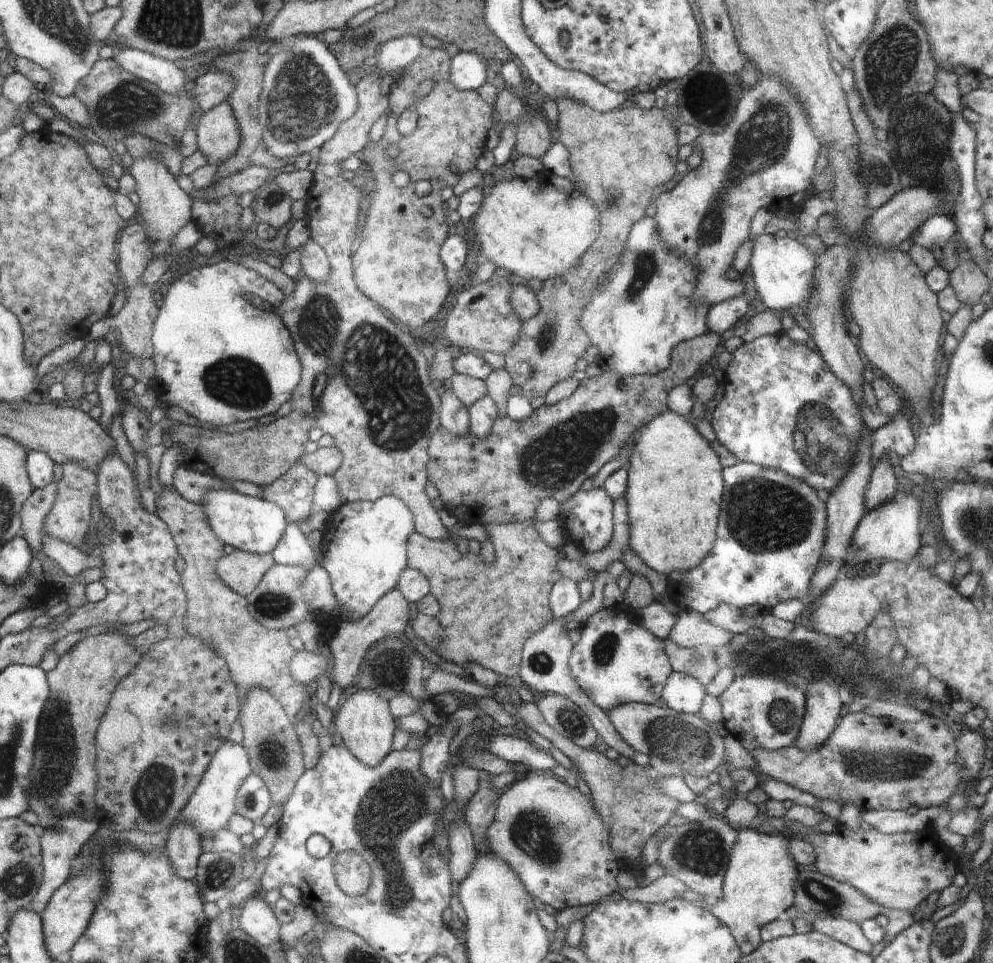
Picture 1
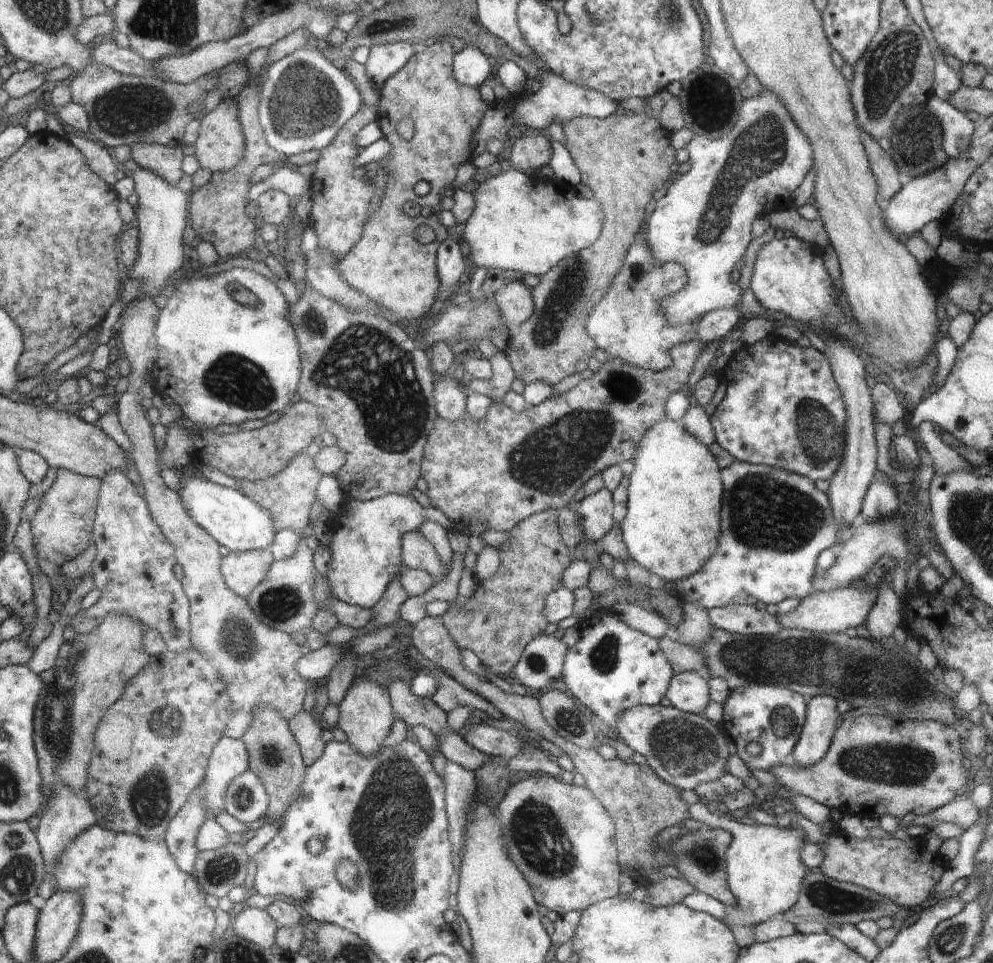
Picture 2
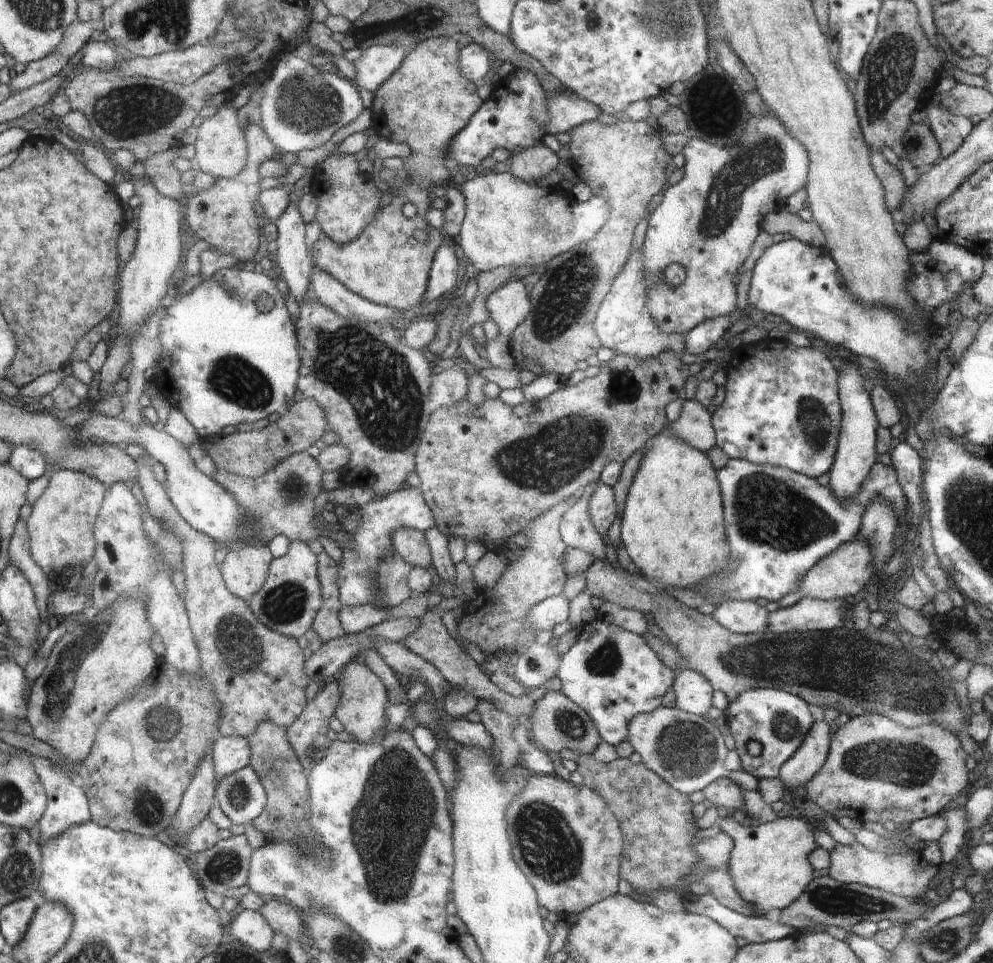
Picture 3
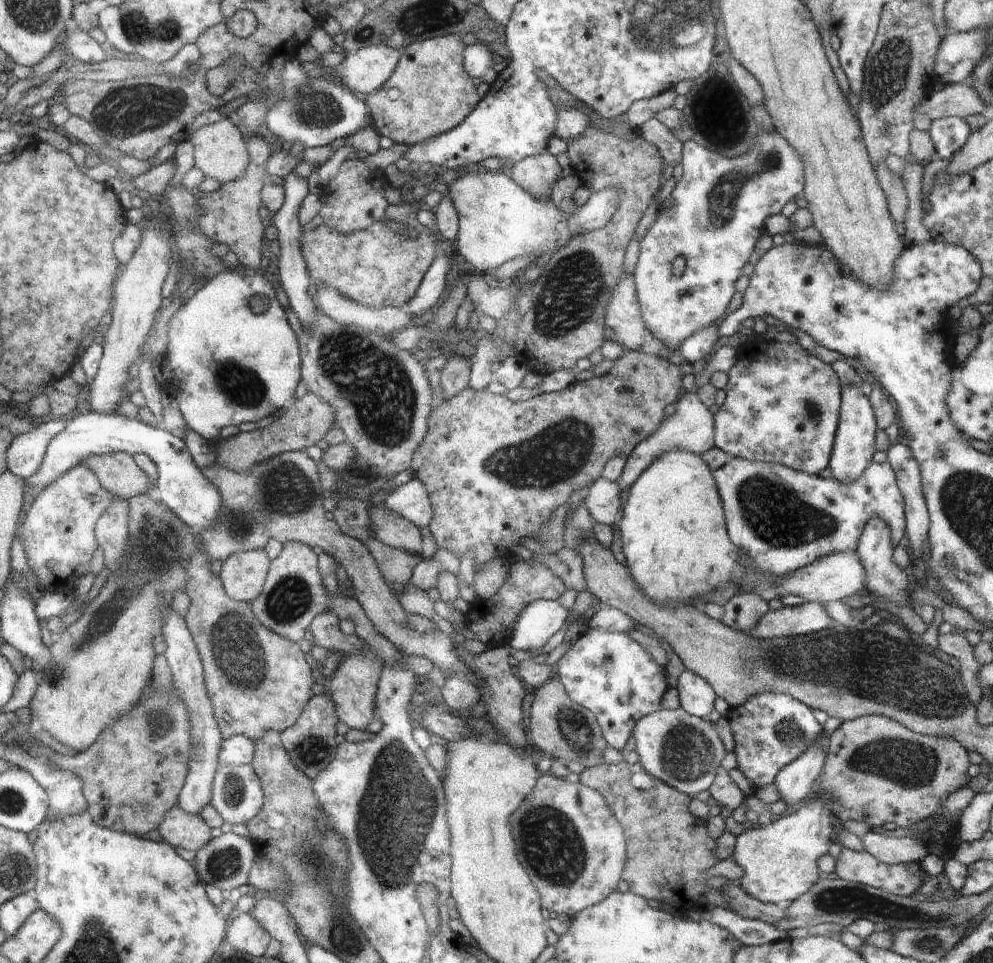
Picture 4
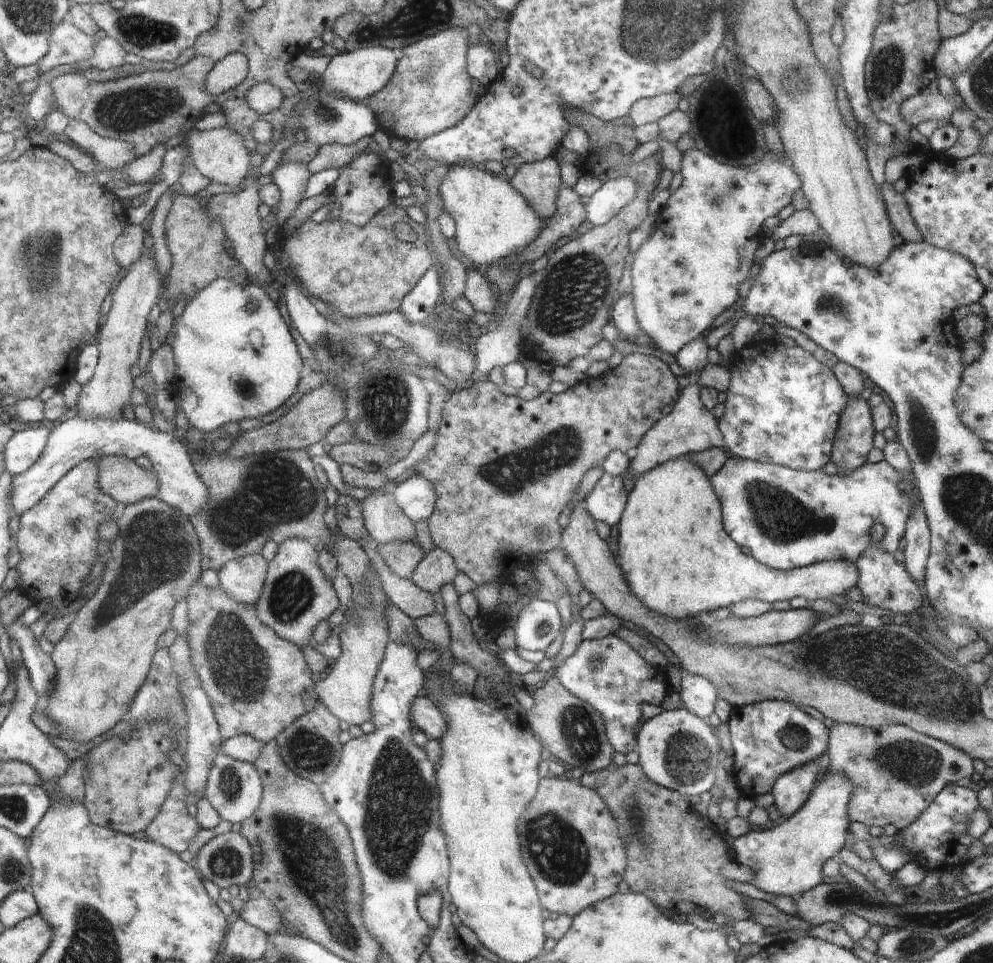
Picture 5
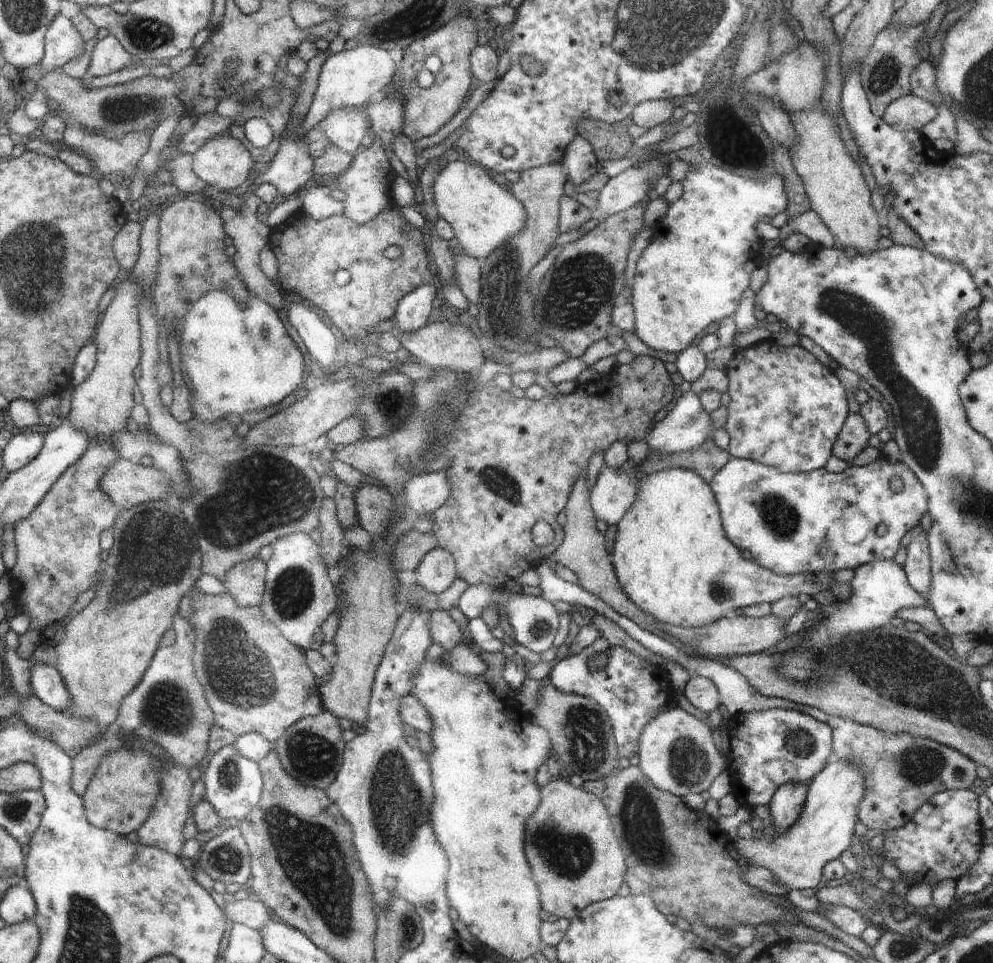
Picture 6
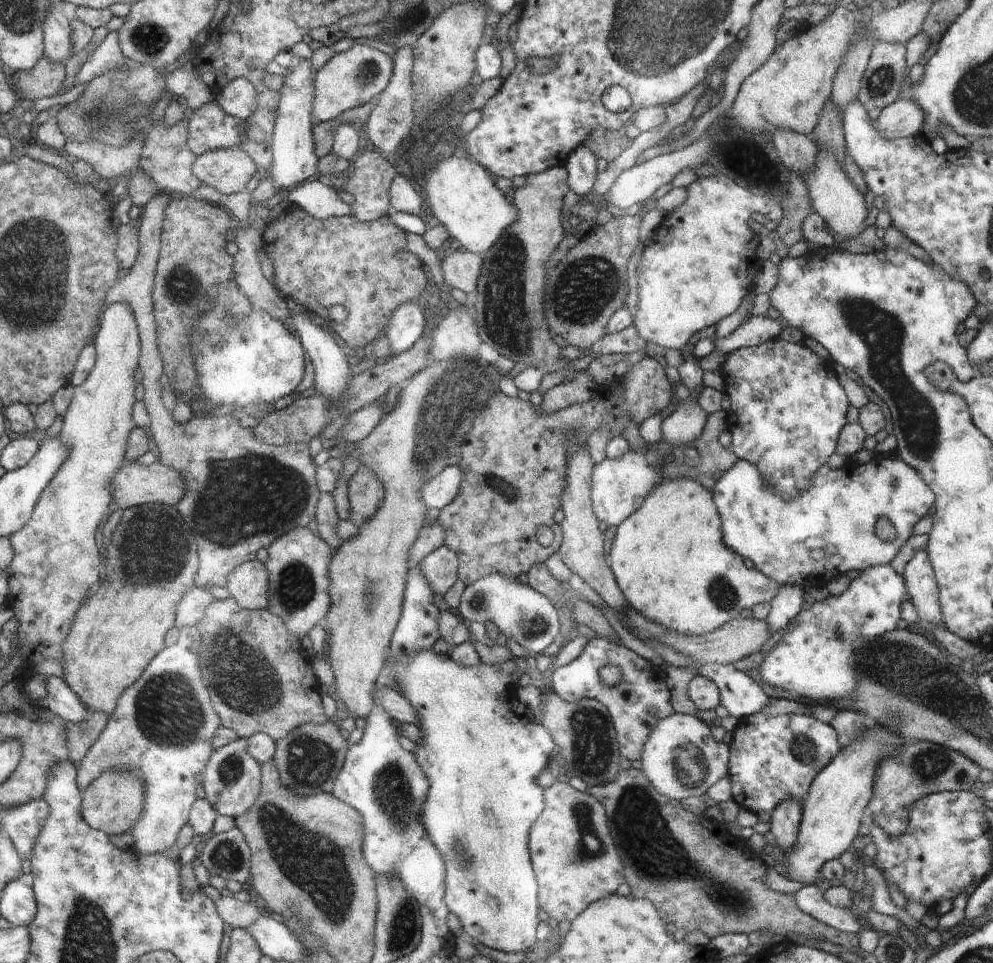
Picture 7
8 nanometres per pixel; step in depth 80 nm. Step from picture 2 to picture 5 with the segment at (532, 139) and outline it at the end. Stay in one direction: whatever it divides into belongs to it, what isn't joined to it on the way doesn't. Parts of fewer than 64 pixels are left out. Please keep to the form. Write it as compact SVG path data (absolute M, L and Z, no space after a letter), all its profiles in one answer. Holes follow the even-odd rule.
M548 156L545 160L522 164L509 179L515 190L539 210L548 224L558 211L558 197L562 186L560 166L556 158Z

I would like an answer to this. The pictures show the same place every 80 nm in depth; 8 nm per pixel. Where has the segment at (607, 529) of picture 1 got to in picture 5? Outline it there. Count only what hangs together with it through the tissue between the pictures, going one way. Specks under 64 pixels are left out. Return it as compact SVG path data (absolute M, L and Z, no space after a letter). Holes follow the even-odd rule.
M604 474L585 499L584 505L596 521L605 522L610 527L620 524L627 505L623 478Z

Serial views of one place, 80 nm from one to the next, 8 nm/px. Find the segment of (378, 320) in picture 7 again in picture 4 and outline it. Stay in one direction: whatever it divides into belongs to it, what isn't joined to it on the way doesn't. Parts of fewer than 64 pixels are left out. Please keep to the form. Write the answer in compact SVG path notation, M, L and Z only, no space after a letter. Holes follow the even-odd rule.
M411 199L408 205L402 205L402 207L389 206L384 219L377 220L364 230L349 232L346 236L344 233L324 224L311 229L304 227L299 244L308 276L315 281L313 284L317 288L320 285L322 287L332 287L342 296L357 302L359 305L405 309L407 300L415 296L415 292L418 291L420 284L423 282L426 270L430 270L430 266L435 260L434 256L436 256L436 252L434 252L434 240L436 240L434 229L425 227L424 224L420 223L420 220L416 219L415 212L424 209L426 207L421 202L413 202ZM389 222L412 226L418 231L418 237L414 240L402 238L402 234L398 234L396 230L392 230L388 226Z

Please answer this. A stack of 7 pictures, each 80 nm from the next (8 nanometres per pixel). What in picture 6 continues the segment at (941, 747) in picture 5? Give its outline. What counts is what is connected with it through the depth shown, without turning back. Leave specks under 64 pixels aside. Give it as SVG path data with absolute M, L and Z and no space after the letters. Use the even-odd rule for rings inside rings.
M838 715L828 716L826 724L831 725L834 732L833 752L835 758L844 759L857 764L863 770L865 792L859 808L859 819L866 828L891 831L906 826L914 818L914 814L931 796L942 791L970 789L976 780L976 764L960 751L940 744L926 737L915 737L910 733L888 734L858 721Z

